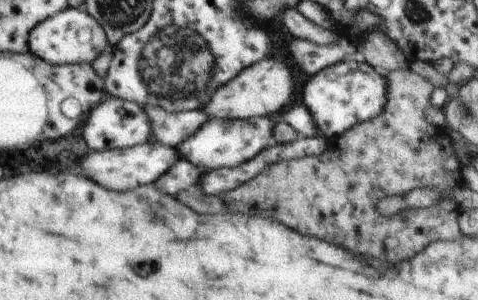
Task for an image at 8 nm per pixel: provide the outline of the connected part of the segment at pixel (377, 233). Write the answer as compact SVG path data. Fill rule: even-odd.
M403 64L399 68L389 71L384 74L387 82L386 92L386 105L384 109L378 114L377 117L371 120L359 123L355 125L351 130L331 138L327 141L327 148L323 153L317 156L301 157L300 159L291 159L288 161L281 161L279 163L272 164L269 168L264 168L263 172L259 173L256 177L249 179L247 182L240 184L239 187L232 189L231 191L222 192L219 195L206 195L205 193L198 190L198 188L187 189L177 194L176 199L180 200L185 206L188 206L193 212L203 212L214 215L215 213L223 214L225 212L233 213L245 213L249 216L262 216L262 217L273 217L279 222L282 222L286 227L299 231L302 235L313 235L320 239L325 239L329 242L334 242L339 246L345 247L350 250L354 255L362 257L372 257L373 260L380 260L387 264L398 265L401 261L417 256L418 252L421 252L428 244L433 244L433 241L437 239L442 241L448 240L461 240L462 233L459 229L459 216L461 213L460 206L453 200L454 191L452 188L455 185L461 184L461 164L454 151L454 144L448 130L445 127L437 127L431 124L426 119L426 108L430 103L431 93L435 88L431 82L421 77L419 74L412 71L408 64ZM421 187L435 187L438 191L442 192L442 201L438 205L432 207L423 207L420 209L405 209L403 211L396 212L392 215L382 215L376 205L381 199L389 196L399 196L406 194L409 191L415 190Z

